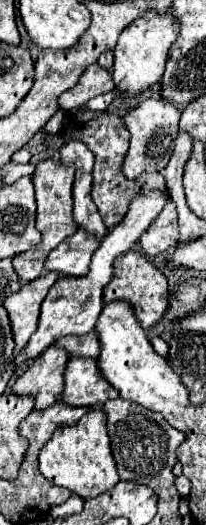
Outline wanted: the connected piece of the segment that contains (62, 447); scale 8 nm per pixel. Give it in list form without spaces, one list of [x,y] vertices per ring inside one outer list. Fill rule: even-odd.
[[[91,408],[77,424],[55,430],[51,440],[39,452],[39,470],[49,482],[69,488],[73,494],[85,500],[109,492],[119,482],[119,474],[111,456],[105,412],[101,408]]]

